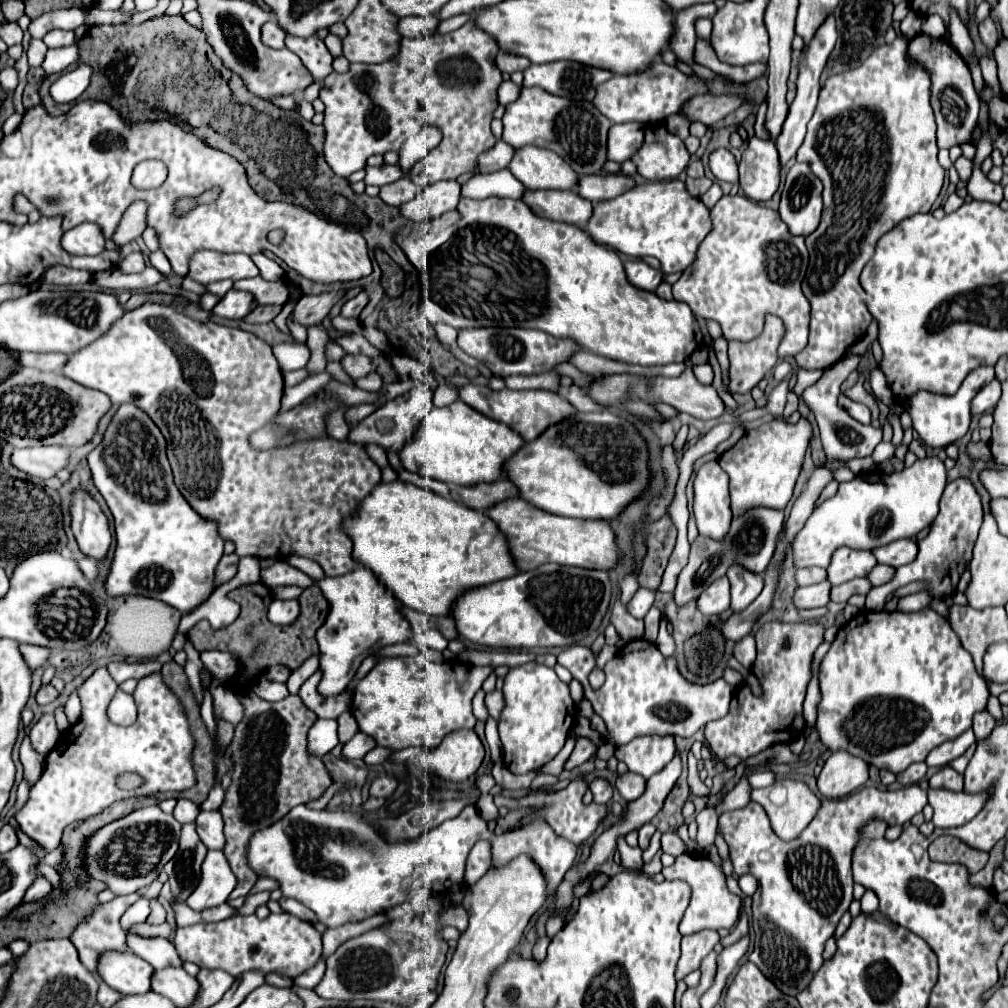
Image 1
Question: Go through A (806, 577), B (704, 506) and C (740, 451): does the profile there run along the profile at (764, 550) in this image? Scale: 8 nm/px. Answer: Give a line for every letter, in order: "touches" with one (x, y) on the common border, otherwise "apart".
A: apart
B: touches (718, 539)
C: touches (758, 506)

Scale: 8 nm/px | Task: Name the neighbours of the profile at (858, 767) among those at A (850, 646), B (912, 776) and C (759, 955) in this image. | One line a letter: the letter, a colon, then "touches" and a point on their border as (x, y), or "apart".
A: touches (853, 755)
B: apart
C: touches (844, 795)

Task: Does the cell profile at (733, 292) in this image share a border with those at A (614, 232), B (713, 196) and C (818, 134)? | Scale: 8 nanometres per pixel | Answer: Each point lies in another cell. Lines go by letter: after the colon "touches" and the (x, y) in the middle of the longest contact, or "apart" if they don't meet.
A: touches (701, 242)
B: touches (716, 203)
C: touches (805, 296)

